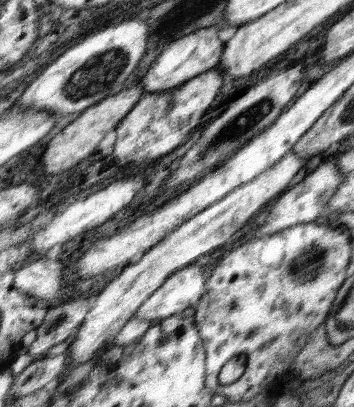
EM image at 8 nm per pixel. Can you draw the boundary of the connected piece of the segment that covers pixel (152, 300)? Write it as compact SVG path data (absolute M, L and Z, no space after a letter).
M195 264L179 269L154 291L132 319L139 317L154 323L194 308L205 294L207 283L207 277Z

